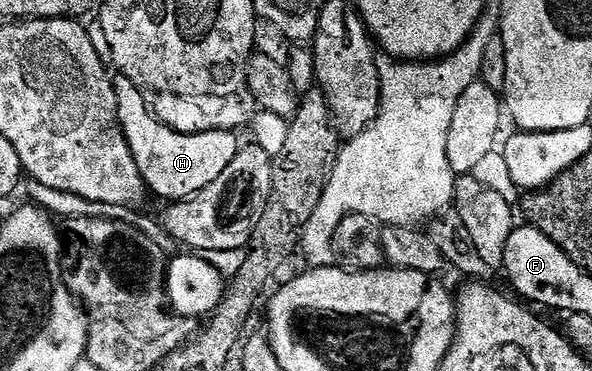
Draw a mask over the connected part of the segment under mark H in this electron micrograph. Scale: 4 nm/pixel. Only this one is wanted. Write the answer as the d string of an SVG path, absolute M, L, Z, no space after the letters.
M120 76L115 79L114 85L118 120L124 130L124 139L128 141L145 187L151 193L153 190L158 197L167 200L188 198L206 188L206 184L214 184L214 180L222 176L230 160L234 160L236 153L242 149L242 142L230 130L202 130L199 134L183 134L172 130L164 122L159 122L156 115L145 106L142 92L134 88L131 80Z

